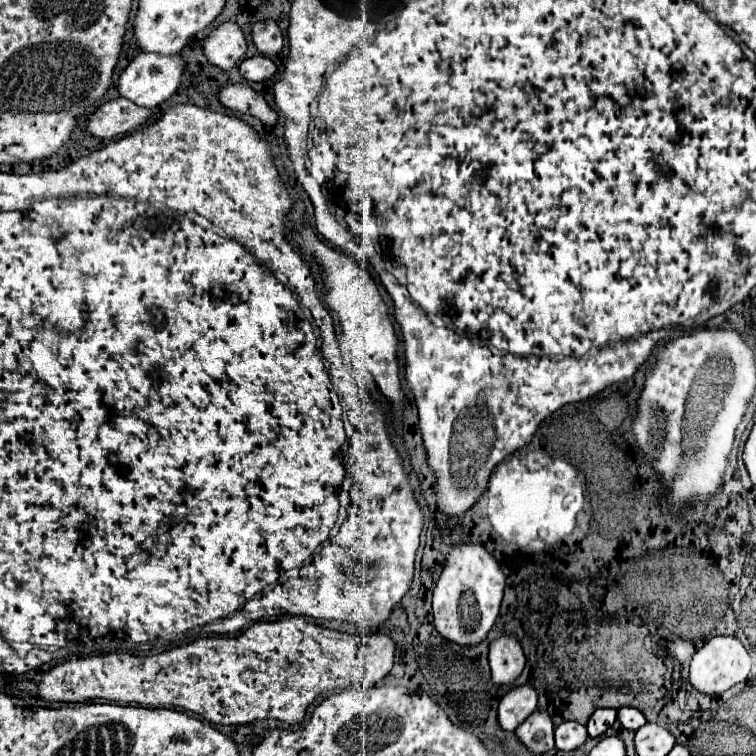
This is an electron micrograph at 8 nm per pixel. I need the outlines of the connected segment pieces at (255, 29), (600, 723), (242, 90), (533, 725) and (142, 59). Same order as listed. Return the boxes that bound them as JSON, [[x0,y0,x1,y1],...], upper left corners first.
[[251,19,283,55],[587,709,617,737],[217,83,279,125],[515,711,553,755],[117,53,185,109]]

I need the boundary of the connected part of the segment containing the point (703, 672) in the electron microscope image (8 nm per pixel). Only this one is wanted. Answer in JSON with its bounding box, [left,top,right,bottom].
[689,637,751,697]

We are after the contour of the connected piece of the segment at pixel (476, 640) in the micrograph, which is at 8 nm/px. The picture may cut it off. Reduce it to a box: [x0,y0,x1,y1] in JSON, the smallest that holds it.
[433,539,505,647]

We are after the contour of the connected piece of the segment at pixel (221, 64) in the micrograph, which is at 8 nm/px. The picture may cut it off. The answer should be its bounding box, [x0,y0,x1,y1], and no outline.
[203,21,247,71]

